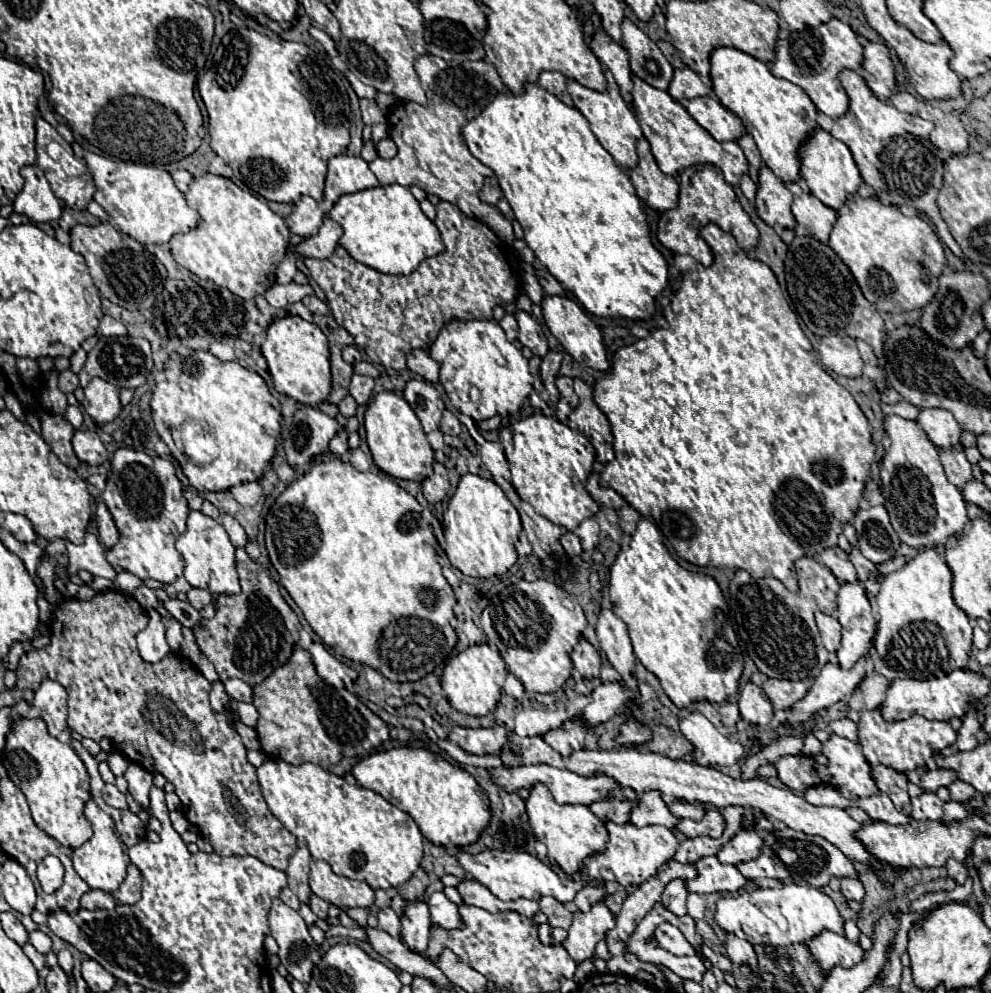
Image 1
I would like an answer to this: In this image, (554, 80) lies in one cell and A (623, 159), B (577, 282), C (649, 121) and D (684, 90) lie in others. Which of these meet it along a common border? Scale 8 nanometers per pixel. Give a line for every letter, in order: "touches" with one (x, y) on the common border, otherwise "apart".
A: touches (568, 93)
B: touches (554, 95)
C: apart
D: apart

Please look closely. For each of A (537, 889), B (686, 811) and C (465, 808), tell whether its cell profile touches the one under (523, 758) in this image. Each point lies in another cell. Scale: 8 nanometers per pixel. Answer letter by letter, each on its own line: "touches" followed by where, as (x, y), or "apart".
A: apart
B: touches (684, 800)
C: apart

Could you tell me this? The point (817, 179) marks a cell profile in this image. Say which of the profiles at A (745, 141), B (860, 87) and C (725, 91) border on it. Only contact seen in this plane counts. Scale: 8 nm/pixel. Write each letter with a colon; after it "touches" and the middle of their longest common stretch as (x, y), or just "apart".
A: apart
B: touches (851, 154)
C: touches (799, 149)

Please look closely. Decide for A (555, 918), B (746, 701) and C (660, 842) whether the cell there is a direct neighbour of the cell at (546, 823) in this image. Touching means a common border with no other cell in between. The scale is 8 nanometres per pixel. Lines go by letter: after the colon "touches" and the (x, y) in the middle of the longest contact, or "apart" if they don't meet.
A: apart
B: apart
C: touches (598, 852)

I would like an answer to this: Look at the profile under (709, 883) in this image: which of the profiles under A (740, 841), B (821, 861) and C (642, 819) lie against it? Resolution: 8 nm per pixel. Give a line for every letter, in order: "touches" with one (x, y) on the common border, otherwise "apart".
A: touches (724, 863)
B: touches (741, 873)
C: apart

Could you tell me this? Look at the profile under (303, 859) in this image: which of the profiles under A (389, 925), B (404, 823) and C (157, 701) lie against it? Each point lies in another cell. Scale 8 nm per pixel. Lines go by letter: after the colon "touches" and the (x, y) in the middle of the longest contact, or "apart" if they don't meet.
A: apart
B: touches (307, 850)
C: touches (290, 858)

